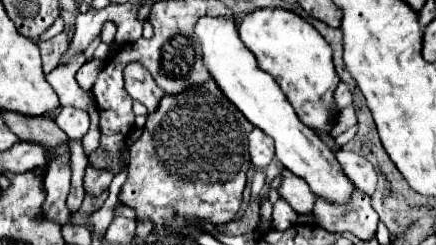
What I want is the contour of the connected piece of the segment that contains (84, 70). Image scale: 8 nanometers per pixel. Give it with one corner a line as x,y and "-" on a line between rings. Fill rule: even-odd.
97,59
97,61
89,61
89,63
85,63
85,65
77,71
77,75
75,75
77,85
79,85
81,89
89,91
89,89
93,87
93,83
95,83
95,77
97,77
101,65
103,65
103,63
101,63
99,59

